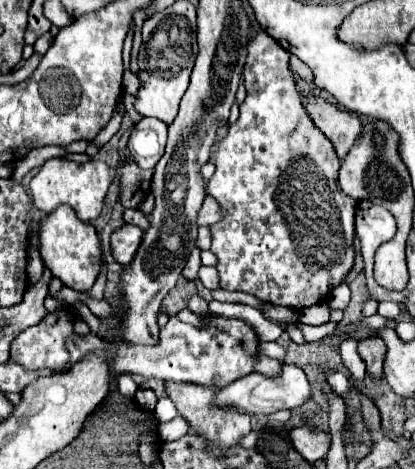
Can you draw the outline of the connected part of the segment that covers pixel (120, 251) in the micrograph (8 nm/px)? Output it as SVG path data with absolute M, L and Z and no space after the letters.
M123 224L111 234L111 252L121 266L127 266L133 260L141 244L141 236L143 236L143 230L137 228L135 224Z

